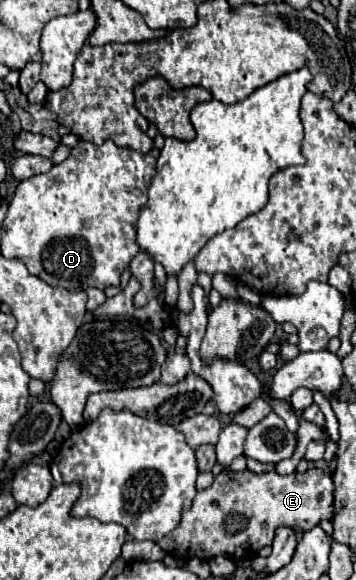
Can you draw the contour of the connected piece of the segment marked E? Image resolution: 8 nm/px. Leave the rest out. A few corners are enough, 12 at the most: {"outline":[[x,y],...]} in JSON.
{"outline":[[223,470],[161,542],[247,560],[333,518],[333,478]]}

